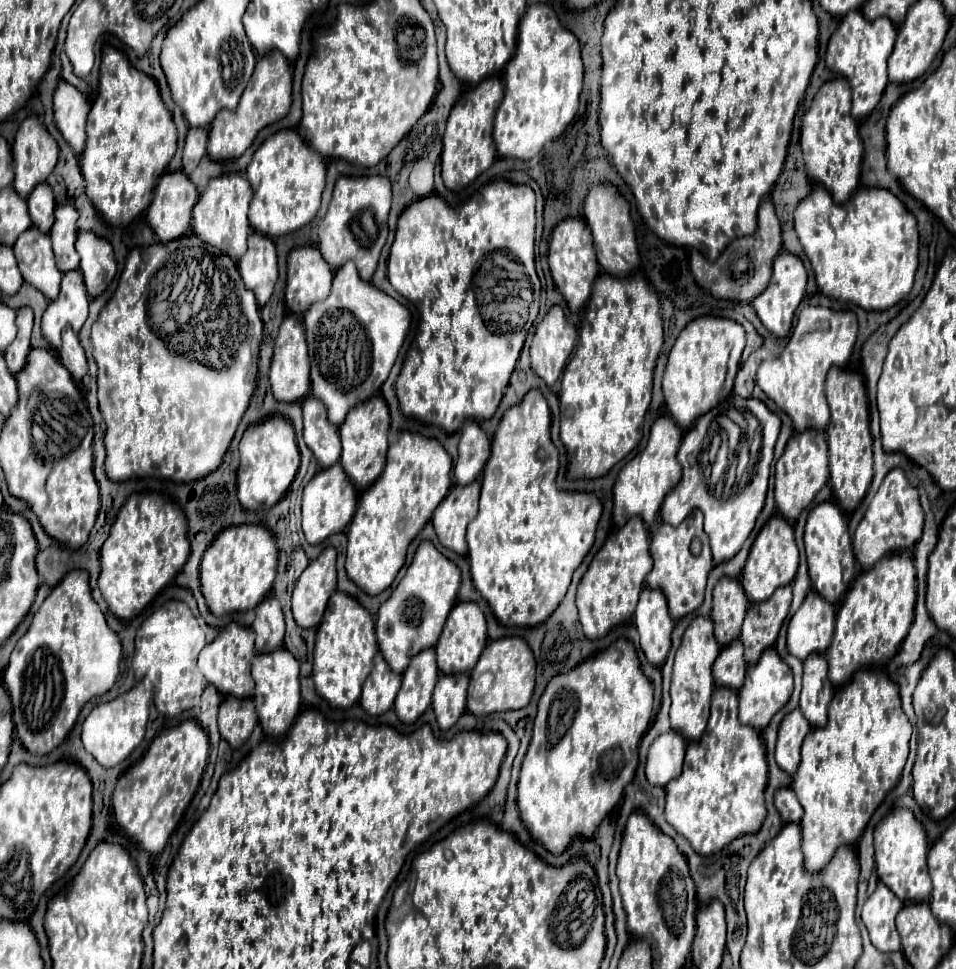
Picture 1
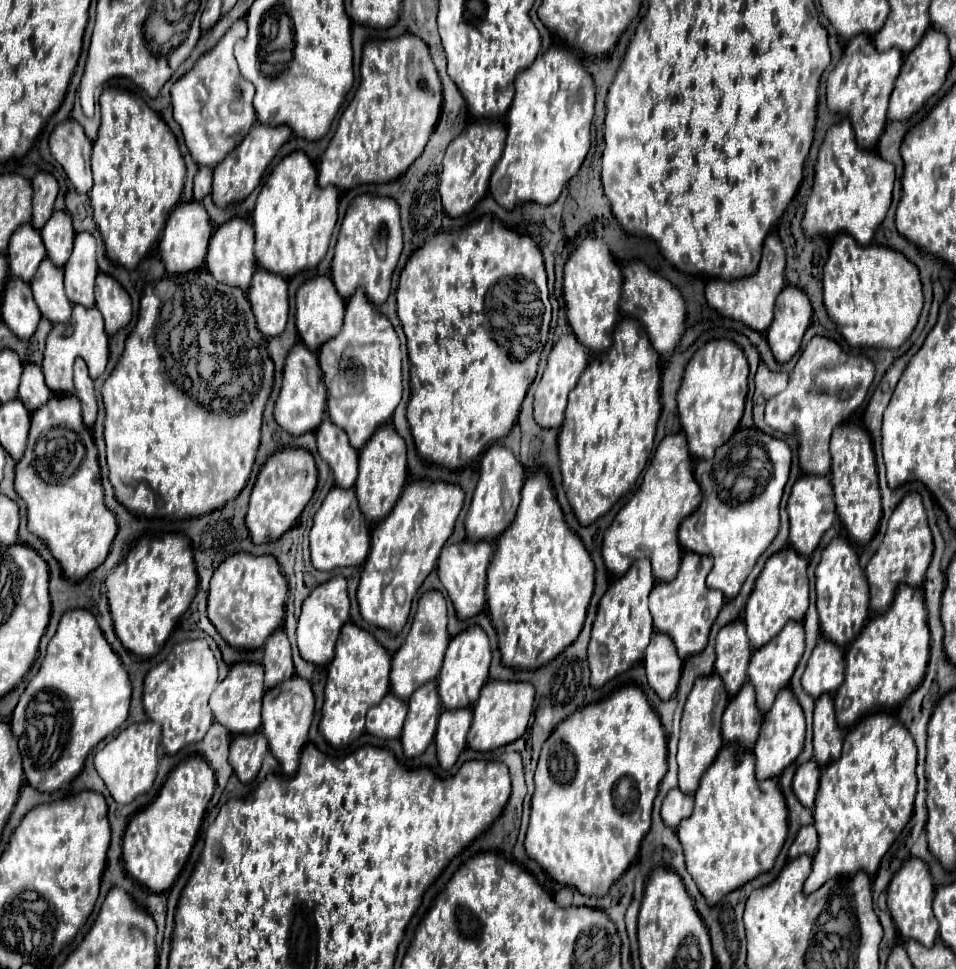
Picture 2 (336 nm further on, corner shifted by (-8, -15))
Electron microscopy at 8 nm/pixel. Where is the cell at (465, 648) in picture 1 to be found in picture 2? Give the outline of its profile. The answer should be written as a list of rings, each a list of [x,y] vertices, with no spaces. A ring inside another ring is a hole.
[[[468,626],[464,632],[450,640],[450,646],[444,656],[444,666],[438,676],[438,694],[444,708],[472,708],[480,696],[482,686],[488,680],[492,650],[486,632],[480,626]]]

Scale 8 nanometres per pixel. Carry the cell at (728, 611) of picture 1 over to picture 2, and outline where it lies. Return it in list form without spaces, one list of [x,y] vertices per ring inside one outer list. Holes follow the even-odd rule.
[[[738,618],[726,624],[716,636],[716,664],[714,670],[722,678],[730,696],[746,682],[746,666],[752,656],[752,644],[746,636],[746,626]]]

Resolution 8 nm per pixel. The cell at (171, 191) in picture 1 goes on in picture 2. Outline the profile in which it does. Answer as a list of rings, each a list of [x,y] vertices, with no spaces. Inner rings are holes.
[[[192,200],[192,202],[180,202],[168,216],[166,220],[166,228],[162,232],[162,240],[158,244],[160,250],[160,258],[166,266],[168,274],[182,274],[182,272],[190,272],[196,270],[204,264],[206,258],[206,248],[208,248],[208,240],[212,234],[212,226],[210,226],[210,218],[206,208]]]

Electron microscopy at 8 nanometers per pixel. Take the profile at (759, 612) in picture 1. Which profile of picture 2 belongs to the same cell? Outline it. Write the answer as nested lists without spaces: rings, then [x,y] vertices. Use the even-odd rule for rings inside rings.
[[[802,622],[786,624],[786,628],[774,640],[770,640],[770,644],[766,644],[766,648],[754,650],[750,664],[748,664],[748,680],[752,682],[752,686],[756,690],[756,704],[758,704],[760,712],[768,712],[778,690],[788,686],[802,654],[804,654],[804,626],[802,626]]]

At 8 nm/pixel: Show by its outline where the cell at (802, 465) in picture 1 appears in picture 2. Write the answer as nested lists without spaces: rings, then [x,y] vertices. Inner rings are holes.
[[[802,474],[792,486],[792,494],[788,500],[788,516],[790,516],[790,544],[802,556],[810,556],[818,546],[824,532],[832,526],[836,518],[834,508],[834,490],[828,476],[810,476]]]

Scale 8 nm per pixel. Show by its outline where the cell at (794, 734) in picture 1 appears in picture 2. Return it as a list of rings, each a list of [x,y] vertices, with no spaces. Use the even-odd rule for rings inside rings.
[[[808,760],[806,764],[798,766],[796,776],[794,776],[794,794],[796,798],[812,808],[814,806],[814,798],[816,798],[816,790],[818,790],[818,780],[820,780],[820,766],[816,760]]]

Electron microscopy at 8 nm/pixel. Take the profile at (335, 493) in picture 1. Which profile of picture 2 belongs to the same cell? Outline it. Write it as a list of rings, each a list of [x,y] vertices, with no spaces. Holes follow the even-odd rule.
[[[330,488],[320,510],[314,516],[310,530],[310,552],[312,566],[316,570],[332,570],[338,566],[360,566],[364,564],[370,550],[370,526],[358,508],[354,488]]]

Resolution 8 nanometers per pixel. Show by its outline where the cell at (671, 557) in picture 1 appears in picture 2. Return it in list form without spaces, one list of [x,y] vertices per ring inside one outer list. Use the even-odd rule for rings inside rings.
[[[684,552],[678,574],[670,582],[658,582],[650,592],[650,614],[654,618],[654,628],[658,632],[668,634],[680,658],[688,658],[692,654],[702,652],[708,642],[710,628],[724,604],[724,596],[718,590],[710,590],[706,586],[706,576],[712,568],[712,556],[700,556],[696,552]]]

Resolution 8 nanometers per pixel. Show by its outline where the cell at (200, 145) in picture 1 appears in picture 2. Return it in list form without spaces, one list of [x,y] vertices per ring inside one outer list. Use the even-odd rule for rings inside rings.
[[[200,166],[196,178],[194,178],[194,200],[202,202],[204,196],[208,196],[212,190],[212,168]]]

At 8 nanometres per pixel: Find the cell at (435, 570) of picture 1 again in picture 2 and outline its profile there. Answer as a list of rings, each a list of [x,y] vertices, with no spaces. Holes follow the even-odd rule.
[[[428,590],[420,600],[416,608],[416,616],[412,620],[410,632],[404,640],[404,644],[394,652],[392,656],[392,670],[390,670],[390,690],[394,696],[408,700],[426,680],[434,680],[442,668],[444,652],[448,648],[450,636],[448,636],[448,608],[446,598],[440,590]]]

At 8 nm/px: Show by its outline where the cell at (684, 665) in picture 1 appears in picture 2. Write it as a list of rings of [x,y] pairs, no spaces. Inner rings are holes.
[[[716,672],[710,676],[702,676],[702,680],[694,682],[694,688],[686,700],[684,716],[680,722],[680,742],[678,742],[678,780],[682,792],[694,792],[698,788],[698,782],[706,768],[714,762],[716,754],[724,746],[722,734],[720,734],[720,718],[728,704],[728,692],[724,688],[724,682]]]

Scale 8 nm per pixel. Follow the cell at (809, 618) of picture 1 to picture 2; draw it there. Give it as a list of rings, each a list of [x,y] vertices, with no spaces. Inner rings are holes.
[[[820,636],[806,664],[802,686],[812,696],[818,698],[822,692],[834,694],[844,680],[844,650],[832,640]]]

